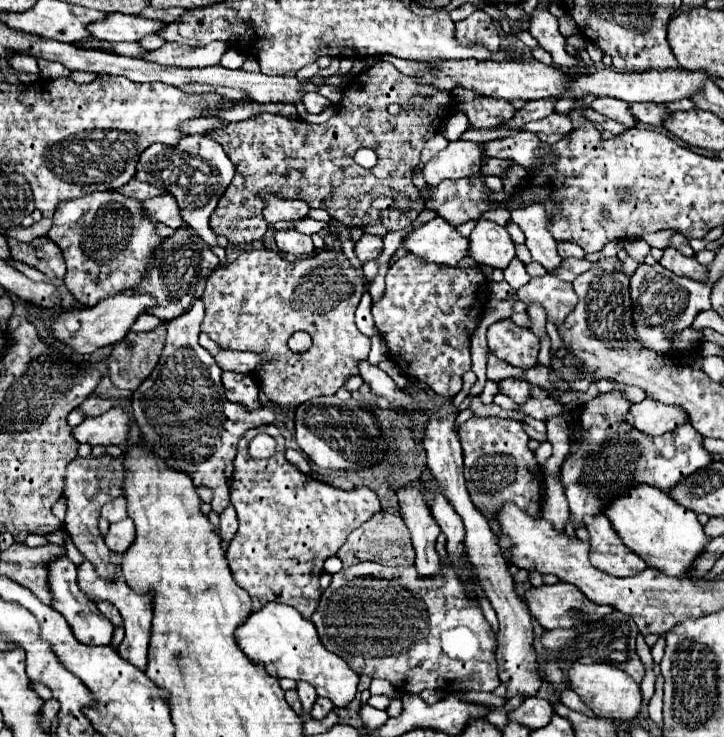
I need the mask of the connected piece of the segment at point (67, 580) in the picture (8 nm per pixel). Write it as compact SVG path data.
M64 556L64 558L58 558L56 562L52 562L48 572L50 572L50 590L54 594L52 608L58 610L66 618L76 640L82 644L88 644L88 646L110 646L114 624L102 612L98 612L98 608L88 600L88 596L84 596L84 592L80 592L80 586L76 584L76 576L78 576L76 566Z

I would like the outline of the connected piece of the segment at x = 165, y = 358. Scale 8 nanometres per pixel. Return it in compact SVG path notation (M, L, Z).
M196 300L186 314L168 322L162 358L132 394L132 412L140 426L142 440L150 442L162 460L170 460L168 464L172 468L186 472L196 486L212 488L212 510L220 514L230 504L230 482L240 432L272 424L274 410L270 406L260 406L258 410L248 412L244 406L224 398L220 382L222 370L216 366L212 354L198 344L202 318L204 304L202 300Z

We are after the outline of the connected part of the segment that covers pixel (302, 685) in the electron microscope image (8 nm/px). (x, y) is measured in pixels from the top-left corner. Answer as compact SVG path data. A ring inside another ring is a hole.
M298 682L298 696L300 696L300 702L302 702L302 710L308 714L312 710L312 704L318 698L316 690L306 682Z

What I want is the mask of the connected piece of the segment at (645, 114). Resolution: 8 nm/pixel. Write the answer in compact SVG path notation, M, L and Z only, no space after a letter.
M652 102L632 104L630 108L632 108L632 114L636 116L636 120L640 120L642 124L648 124L648 126L662 126L662 122L670 114L670 110L664 104L652 104Z

